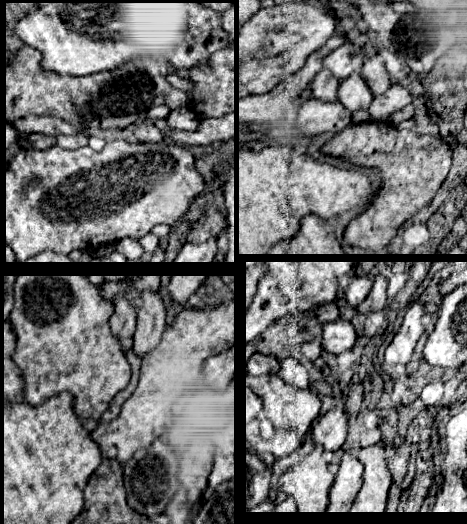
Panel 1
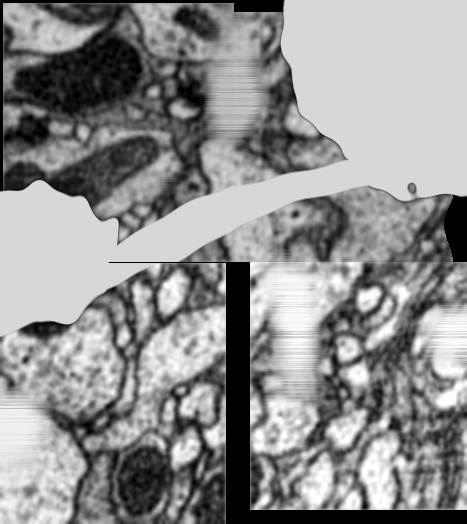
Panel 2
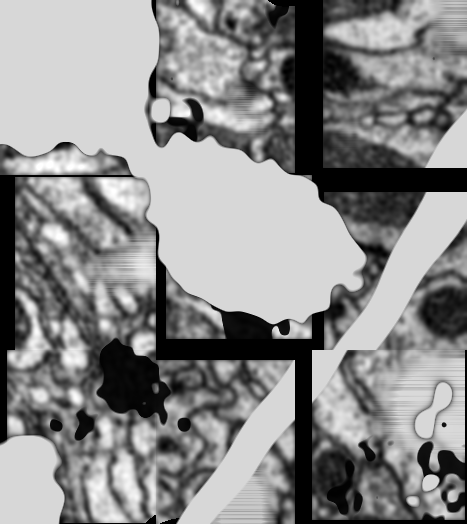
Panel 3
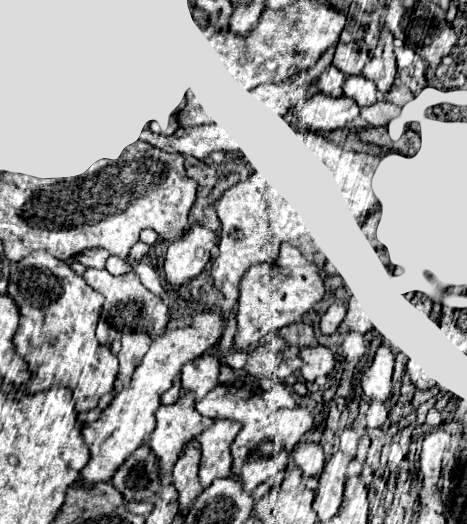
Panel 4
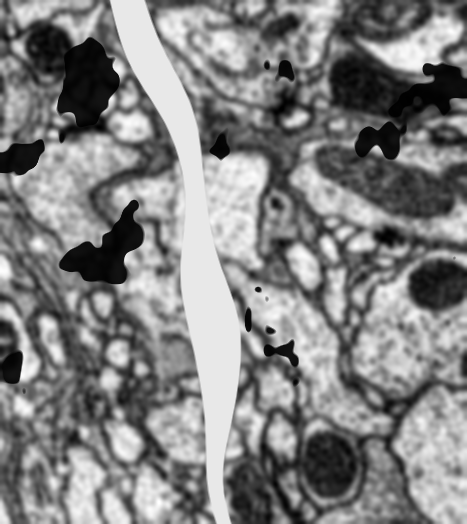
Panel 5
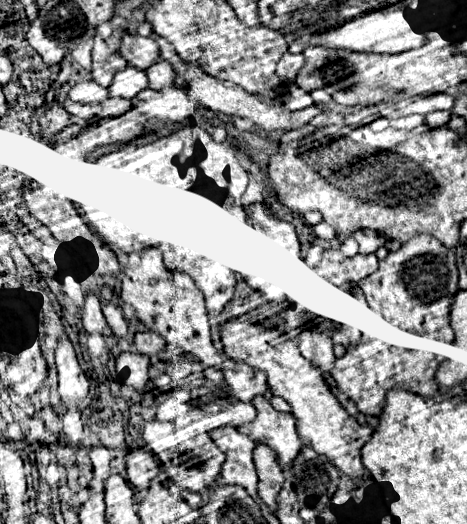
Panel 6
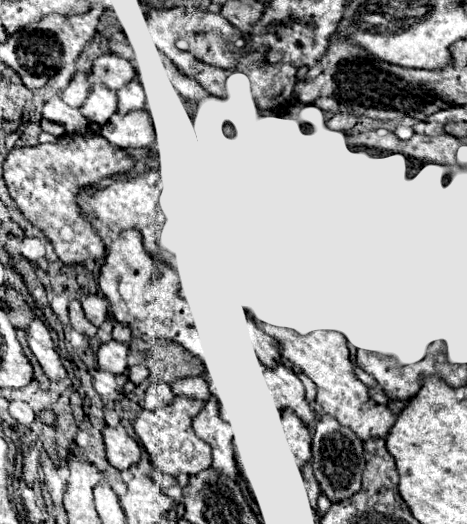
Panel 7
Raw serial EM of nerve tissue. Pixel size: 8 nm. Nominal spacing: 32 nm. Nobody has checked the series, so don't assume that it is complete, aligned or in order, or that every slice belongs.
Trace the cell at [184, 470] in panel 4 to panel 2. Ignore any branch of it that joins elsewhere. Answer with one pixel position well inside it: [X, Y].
[186, 448]

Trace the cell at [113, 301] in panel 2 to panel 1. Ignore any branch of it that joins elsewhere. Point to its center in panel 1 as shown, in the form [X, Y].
[123, 324]

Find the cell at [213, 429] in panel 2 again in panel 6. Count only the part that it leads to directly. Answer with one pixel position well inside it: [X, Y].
[237, 470]

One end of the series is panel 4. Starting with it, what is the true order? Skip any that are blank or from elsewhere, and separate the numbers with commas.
4, 6, 3, 1, 7, 5, 2

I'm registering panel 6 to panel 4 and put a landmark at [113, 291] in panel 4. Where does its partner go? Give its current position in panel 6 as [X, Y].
[349, 273]

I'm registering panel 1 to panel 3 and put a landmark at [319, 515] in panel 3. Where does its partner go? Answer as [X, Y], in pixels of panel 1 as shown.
[165, 520]

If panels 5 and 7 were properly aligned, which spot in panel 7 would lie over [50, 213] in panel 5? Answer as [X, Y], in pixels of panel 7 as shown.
[45, 216]

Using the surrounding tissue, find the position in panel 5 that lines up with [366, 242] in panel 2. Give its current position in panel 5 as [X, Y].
[78, 218]

